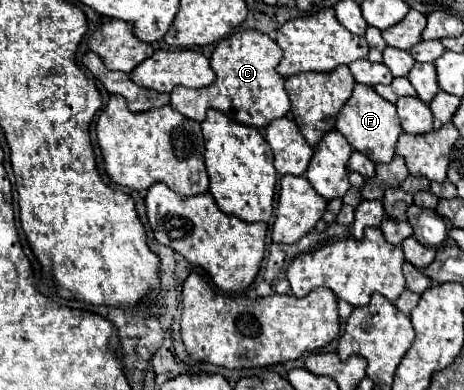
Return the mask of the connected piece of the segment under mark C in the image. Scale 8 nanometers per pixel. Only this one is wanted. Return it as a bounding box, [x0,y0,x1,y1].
[171,31,289,127]

